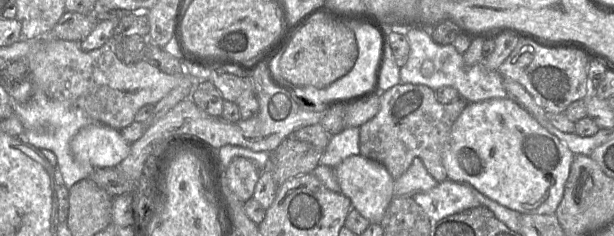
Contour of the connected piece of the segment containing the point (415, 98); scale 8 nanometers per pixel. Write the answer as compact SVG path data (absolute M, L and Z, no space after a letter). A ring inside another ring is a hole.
M400 83L380 94L380 110L371 120L360 126L360 154L366 158L383 164L396 180L412 165L415 159L420 159L427 172L438 182L447 179L442 156L448 148L452 126L468 105L464 98L449 103L438 102L435 91L428 86Z

